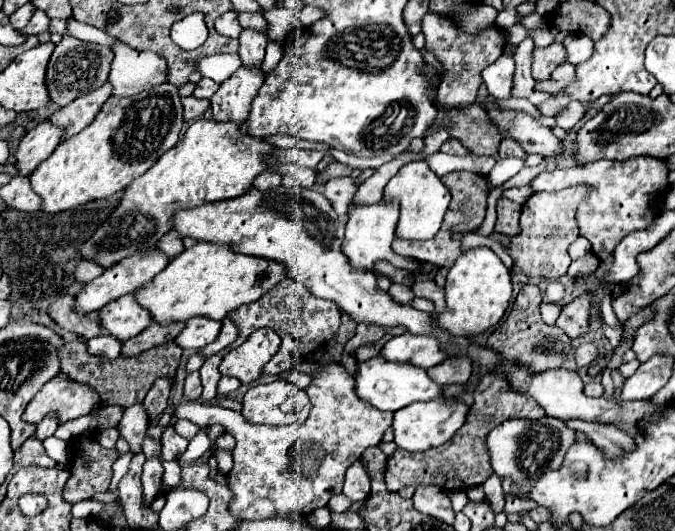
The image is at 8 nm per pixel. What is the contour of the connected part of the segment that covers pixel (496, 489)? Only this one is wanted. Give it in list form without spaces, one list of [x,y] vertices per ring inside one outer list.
[[[491,475],[485,483],[483,483],[483,489],[485,489],[485,495],[487,495],[487,501],[491,503],[491,509],[493,513],[501,513],[503,511],[503,505],[505,505],[505,499],[503,499],[503,489],[501,489],[501,477],[499,475]]]

